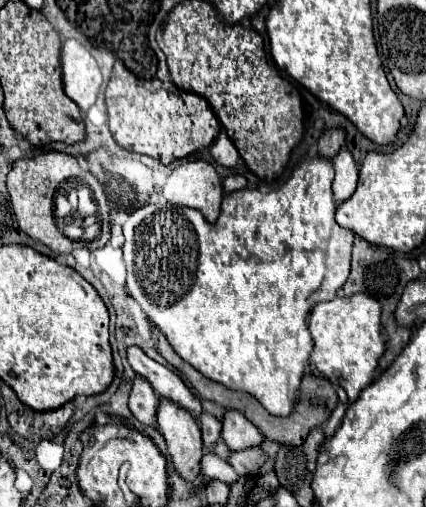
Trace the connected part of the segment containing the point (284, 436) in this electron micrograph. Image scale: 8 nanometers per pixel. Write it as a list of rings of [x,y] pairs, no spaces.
[[[154,325],[150,327],[150,333],[152,333],[152,339],[154,339],[156,347],[158,347],[158,353],[160,353],[160,355],[162,355],[172,367],[176,367],[176,369],[178,369],[178,371],[180,371],[180,373],[192,383],[192,387],[198,391],[198,395],[200,395],[202,399],[214,401],[214,403],[218,403],[218,405],[222,405],[222,407],[226,407],[226,409],[242,411],[242,413],[244,413],[244,415],[246,415],[246,417],[258,427],[258,431],[260,431],[264,437],[276,441],[276,443],[284,443],[284,445],[302,445],[304,439],[306,439],[306,435],[308,435],[308,431],[310,431],[312,427],[324,425],[324,423],[328,421],[330,413],[334,411],[336,403],[338,403],[338,395],[336,395],[332,383],[330,383],[326,377],[316,377],[316,375],[308,373],[308,375],[302,377],[302,383],[300,383],[300,389],[298,389],[298,399],[296,399],[296,403],[294,403],[292,413],[290,413],[288,417],[276,417],[276,415],[270,415],[270,413],[258,403],[258,399],[254,399],[254,395],[250,395],[250,393],[242,393],[242,391],[226,389],[226,387],[218,385],[218,383],[214,383],[214,381],[202,377],[194,367],[190,367],[186,361],[182,361],[182,359],[174,353],[174,349],[172,349],[170,343],[166,341],[166,337],[164,337]]]

